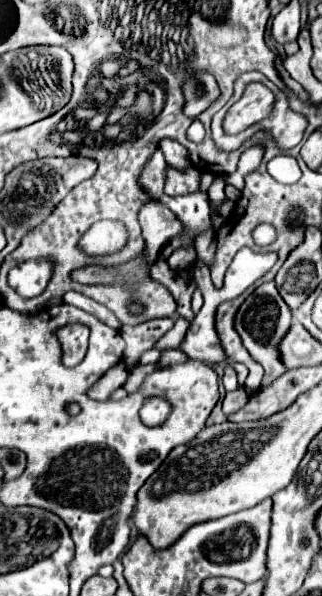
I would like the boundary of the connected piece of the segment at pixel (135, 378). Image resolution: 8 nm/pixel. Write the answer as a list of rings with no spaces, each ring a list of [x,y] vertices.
[[[147,364],[147,366],[139,366],[139,368],[135,368],[135,370],[129,374],[129,378],[127,378],[127,382],[125,382],[123,388],[125,388],[127,392],[137,392],[139,386],[145,382],[147,374],[155,372],[157,368],[159,368],[159,364]]]

